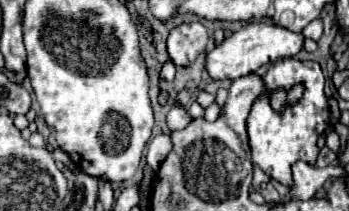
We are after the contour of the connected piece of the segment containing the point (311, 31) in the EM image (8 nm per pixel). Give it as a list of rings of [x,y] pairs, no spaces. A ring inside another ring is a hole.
[[[320,19],[310,22],[302,31],[305,38],[314,39],[318,41],[320,35],[323,34],[323,22]]]

